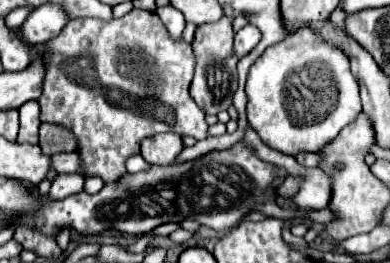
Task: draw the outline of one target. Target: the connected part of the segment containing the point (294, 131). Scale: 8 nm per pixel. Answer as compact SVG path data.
M311 29L297 31L295 35L287 37L285 41L269 47L251 67L247 85L247 121L259 133L263 143L269 147L285 153L297 155L301 151L319 151L323 145L333 141L339 131L353 123L355 117L361 113L361 99L359 99L359 85L349 69L349 59L329 45L325 45Z

